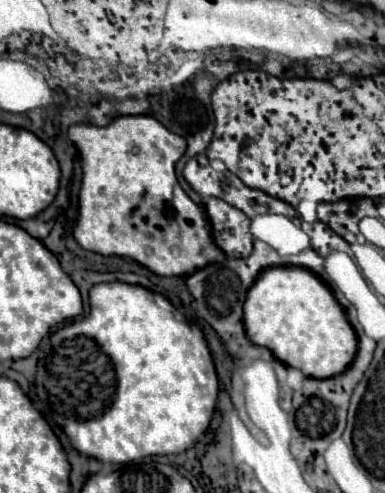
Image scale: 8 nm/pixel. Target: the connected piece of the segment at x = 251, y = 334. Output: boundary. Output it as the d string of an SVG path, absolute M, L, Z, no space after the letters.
M270 266L260 272L244 302L246 336L268 348L280 362L312 378L330 378L352 362L356 334L330 288L302 266Z

